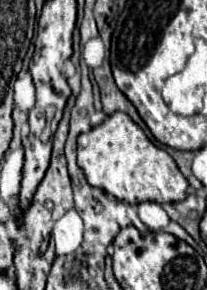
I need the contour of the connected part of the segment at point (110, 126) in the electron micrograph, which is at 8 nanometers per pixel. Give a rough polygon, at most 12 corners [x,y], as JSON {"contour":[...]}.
{"contour":[[125,112],[79,136],[89,184],[129,204],[179,202],[175,160]]}

